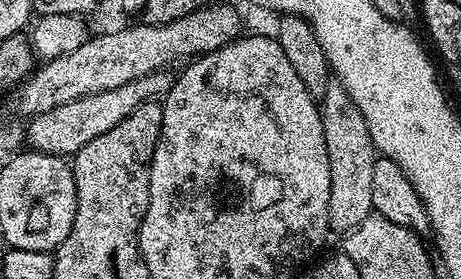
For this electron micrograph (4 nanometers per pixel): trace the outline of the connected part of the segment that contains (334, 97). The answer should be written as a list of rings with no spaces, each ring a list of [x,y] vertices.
[[[331,84],[319,99],[323,140],[327,140],[327,156],[331,160],[331,200],[327,204],[330,231],[344,236],[374,213],[371,200],[371,176],[375,173],[378,152],[367,132],[363,112],[355,108],[355,100],[339,84]]]

